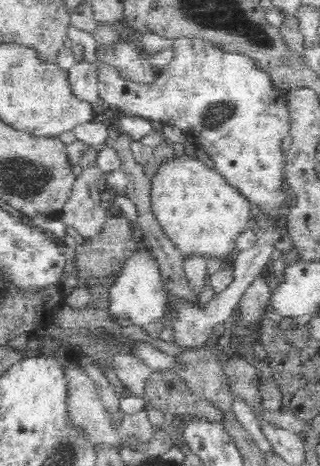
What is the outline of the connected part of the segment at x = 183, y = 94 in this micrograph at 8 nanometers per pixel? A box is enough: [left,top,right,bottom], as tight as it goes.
[97,37,289,216]

